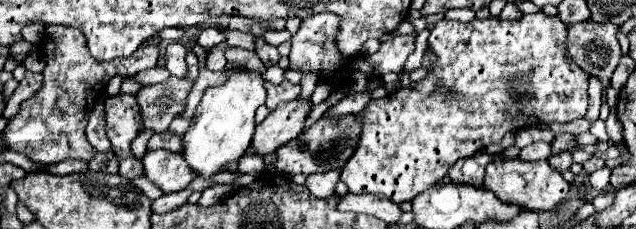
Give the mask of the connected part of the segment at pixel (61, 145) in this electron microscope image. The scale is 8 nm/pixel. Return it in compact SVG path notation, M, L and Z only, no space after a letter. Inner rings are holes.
M50 26L42 42L44 42L44 60L46 60L46 68L42 72L44 86L32 98L24 100L18 112L18 116L24 116L22 120L28 122L26 148L34 148L34 156L30 158L42 164L56 164L66 158L90 162L96 150L90 146L84 128L88 124L90 110L96 104L96 96L104 92L108 80L116 74L132 76L136 72L154 68L158 62L158 44L140 46L136 54L132 54L130 58L122 58L122 62L120 60L96 62L88 52L82 32L70 26Z

